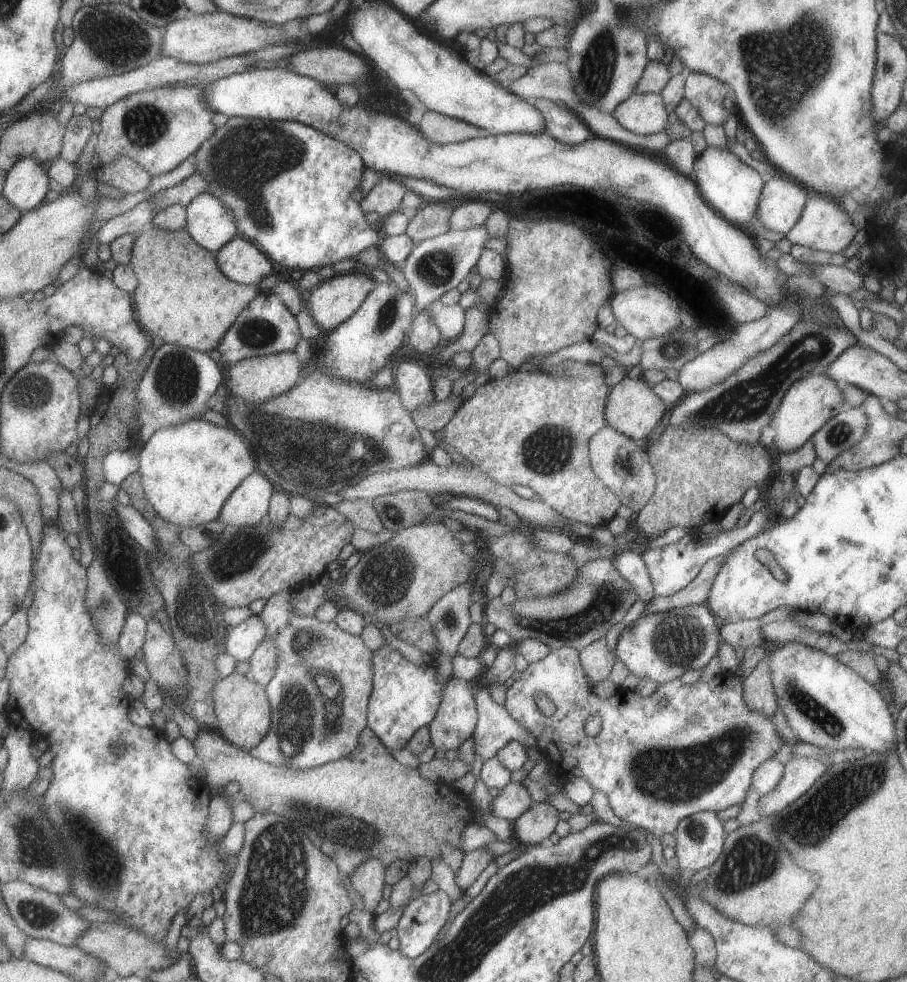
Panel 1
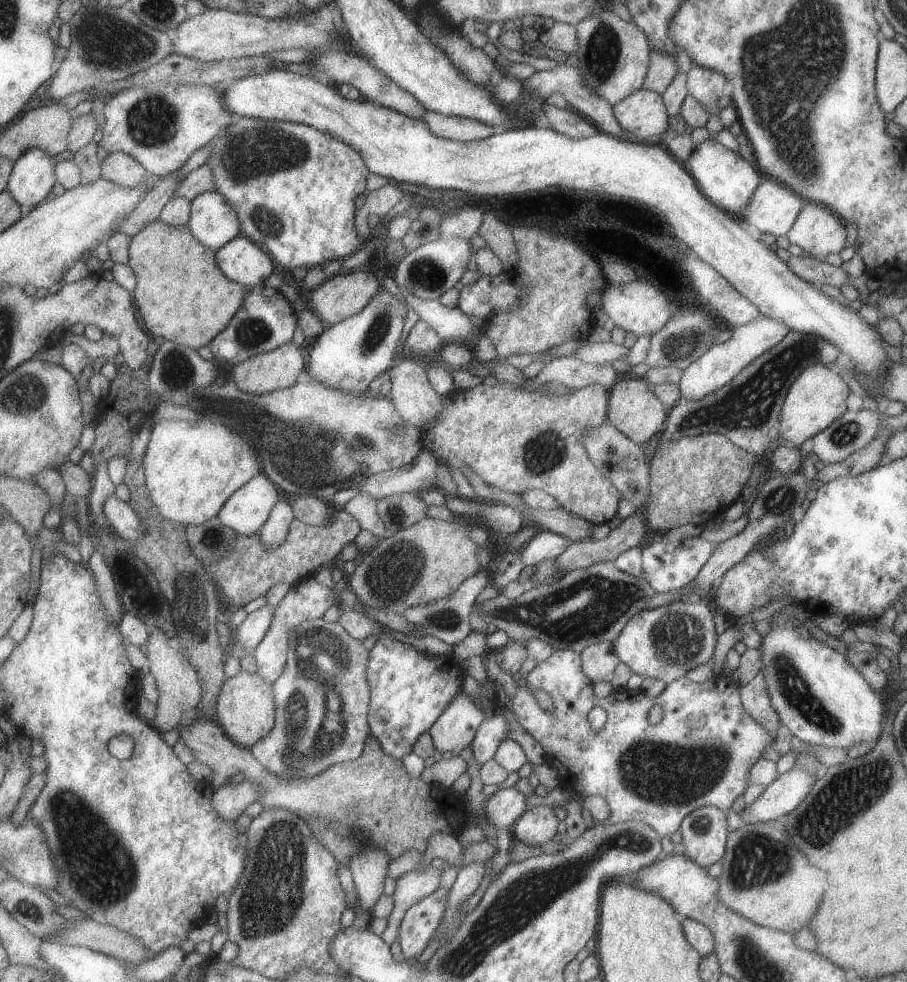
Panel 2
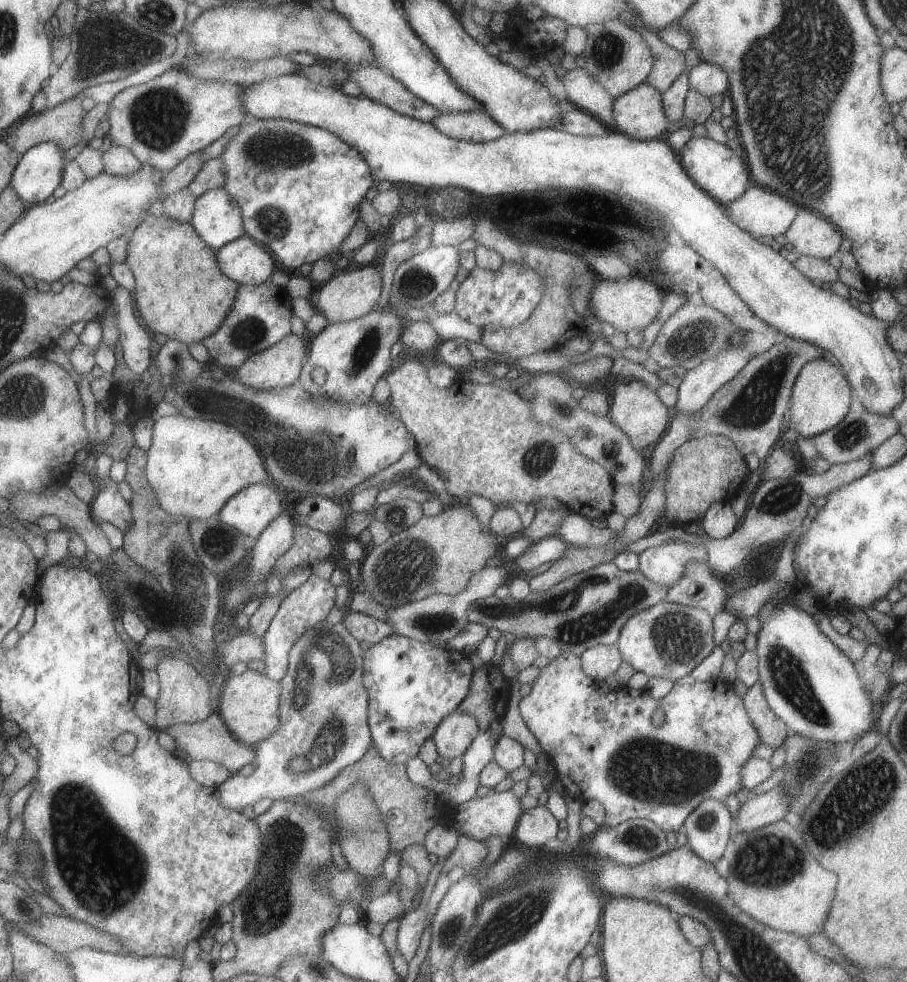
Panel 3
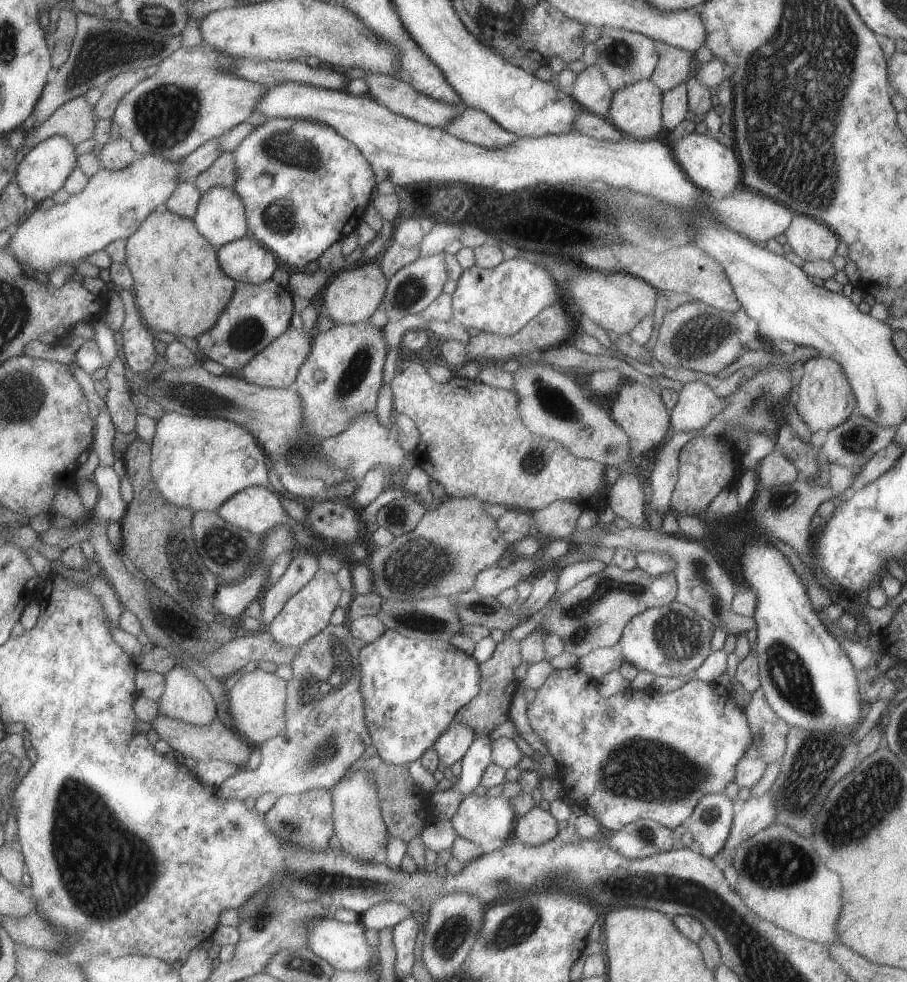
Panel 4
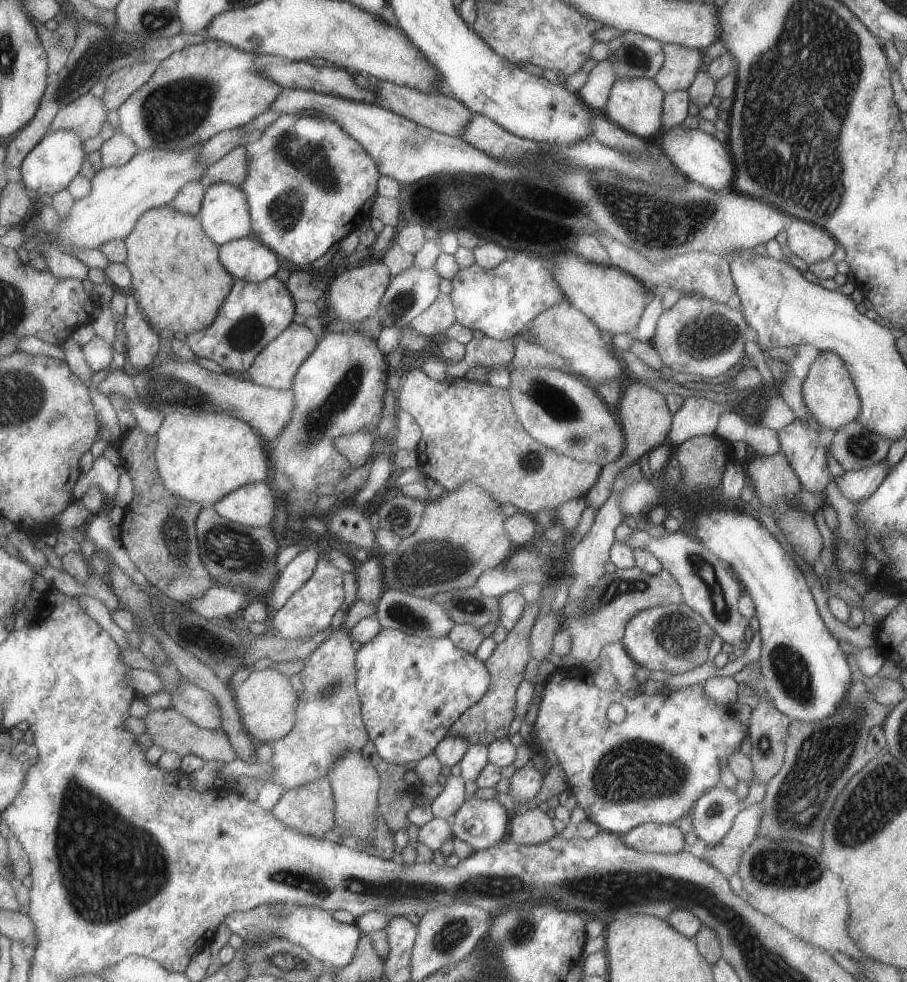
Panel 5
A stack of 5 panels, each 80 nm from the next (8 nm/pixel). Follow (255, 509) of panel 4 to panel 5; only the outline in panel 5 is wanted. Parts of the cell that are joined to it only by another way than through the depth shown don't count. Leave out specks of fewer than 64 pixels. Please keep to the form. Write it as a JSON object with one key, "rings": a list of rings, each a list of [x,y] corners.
{"rings":[[[267,480],[246,484],[216,500],[211,508],[221,517],[248,527],[267,527],[276,511]]]}

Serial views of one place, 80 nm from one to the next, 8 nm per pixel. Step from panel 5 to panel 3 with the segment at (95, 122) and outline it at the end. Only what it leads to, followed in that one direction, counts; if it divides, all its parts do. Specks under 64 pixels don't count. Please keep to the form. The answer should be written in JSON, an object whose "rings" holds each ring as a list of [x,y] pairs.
{"rings":[[[75,97],[74,99],[63,101],[55,107],[41,111],[37,116],[30,116],[26,120],[23,119],[19,126],[15,128],[15,131],[7,136],[6,142],[19,156],[28,148],[47,141],[55,141],[61,150],[66,150],[71,146],[75,146],[82,138],[81,121],[84,114],[81,108],[81,98]]]}

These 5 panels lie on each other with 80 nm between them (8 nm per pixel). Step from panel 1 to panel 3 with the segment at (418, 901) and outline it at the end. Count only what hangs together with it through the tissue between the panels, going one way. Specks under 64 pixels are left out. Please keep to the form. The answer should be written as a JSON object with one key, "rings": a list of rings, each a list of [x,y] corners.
{"rings":[[[441,872],[434,883],[431,895],[425,905],[419,904],[416,910],[409,907],[399,920],[399,926],[396,932],[396,950],[408,963],[419,944],[419,938],[426,923],[430,924],[433,913],[443,898],[446,890],[449,888],[450,880],[447,879],[447,873]]]}

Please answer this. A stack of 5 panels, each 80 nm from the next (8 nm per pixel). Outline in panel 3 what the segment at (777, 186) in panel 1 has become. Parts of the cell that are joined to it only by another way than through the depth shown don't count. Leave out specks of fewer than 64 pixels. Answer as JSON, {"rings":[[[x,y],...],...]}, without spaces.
{"rings":[[[753,184],[746,188],[741,196],[738,196],[730,203],[723,204],[723,206],[725,216],[755,239],[759,238],[759,236],[775,238],[777,234],[783,234],[789,228],[799,208],[795,203],[780,194]]]}

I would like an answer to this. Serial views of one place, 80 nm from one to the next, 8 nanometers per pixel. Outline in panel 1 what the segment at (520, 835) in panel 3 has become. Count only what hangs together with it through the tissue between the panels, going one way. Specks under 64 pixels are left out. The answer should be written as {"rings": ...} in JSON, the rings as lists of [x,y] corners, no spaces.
{"rings":[[[532,802],[519,818],[511,822],[513,832],[527,846],[545,843],[559,820],[558,814],[547,803]]]}

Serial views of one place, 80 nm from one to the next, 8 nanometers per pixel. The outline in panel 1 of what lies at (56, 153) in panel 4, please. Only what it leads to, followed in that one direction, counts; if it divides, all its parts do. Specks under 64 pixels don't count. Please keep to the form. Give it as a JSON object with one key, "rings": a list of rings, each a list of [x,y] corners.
{"rings":[[[31,155],[20,158],[6,172],[3,196],[23,212],[43,202],[47,192],[48,172]]]}

